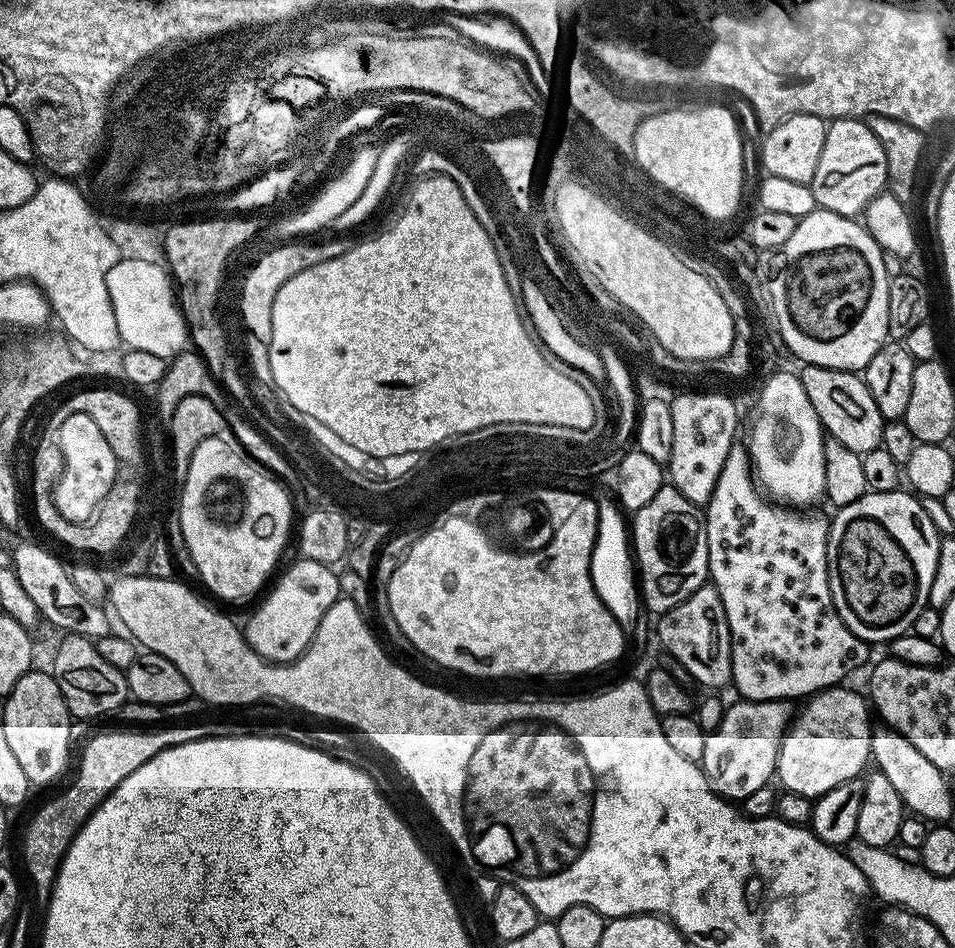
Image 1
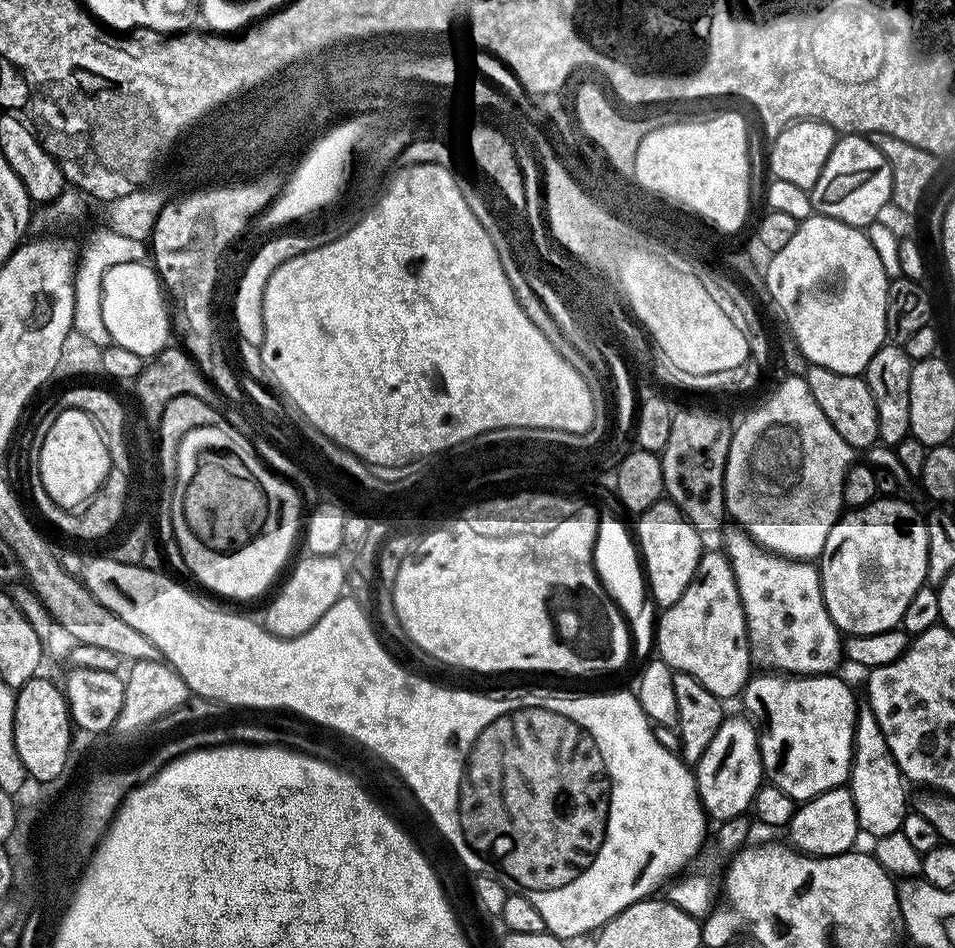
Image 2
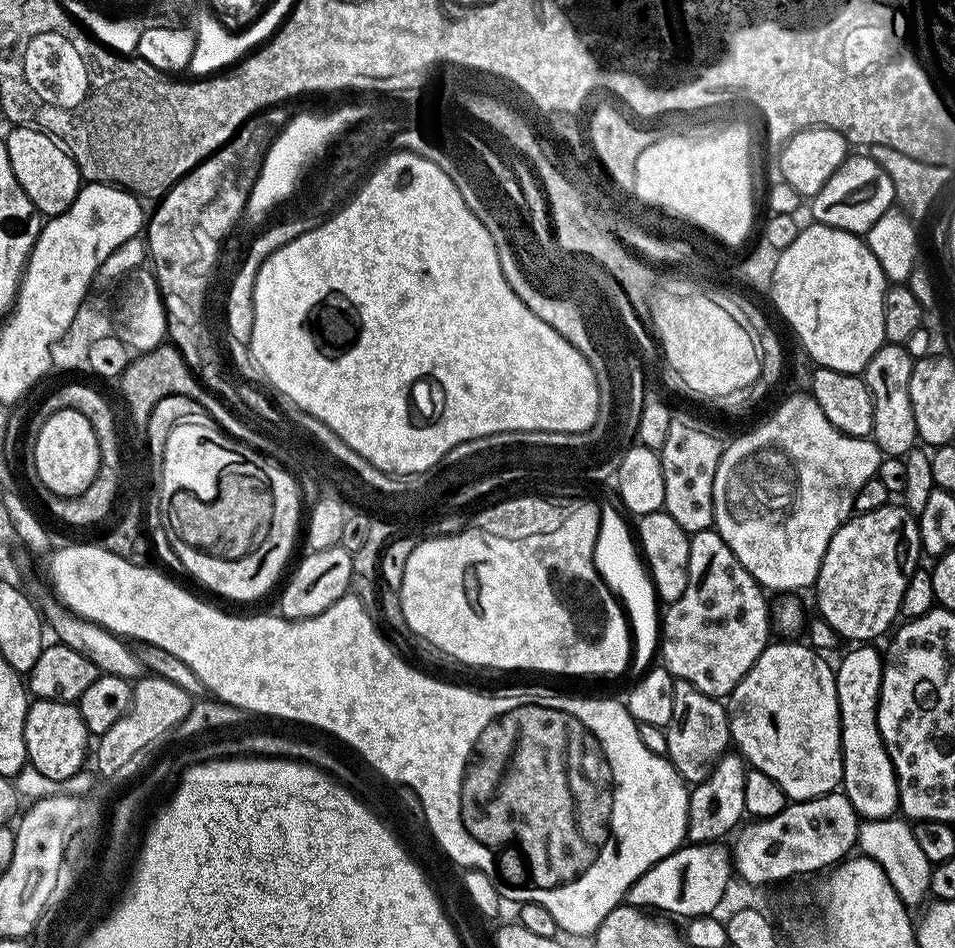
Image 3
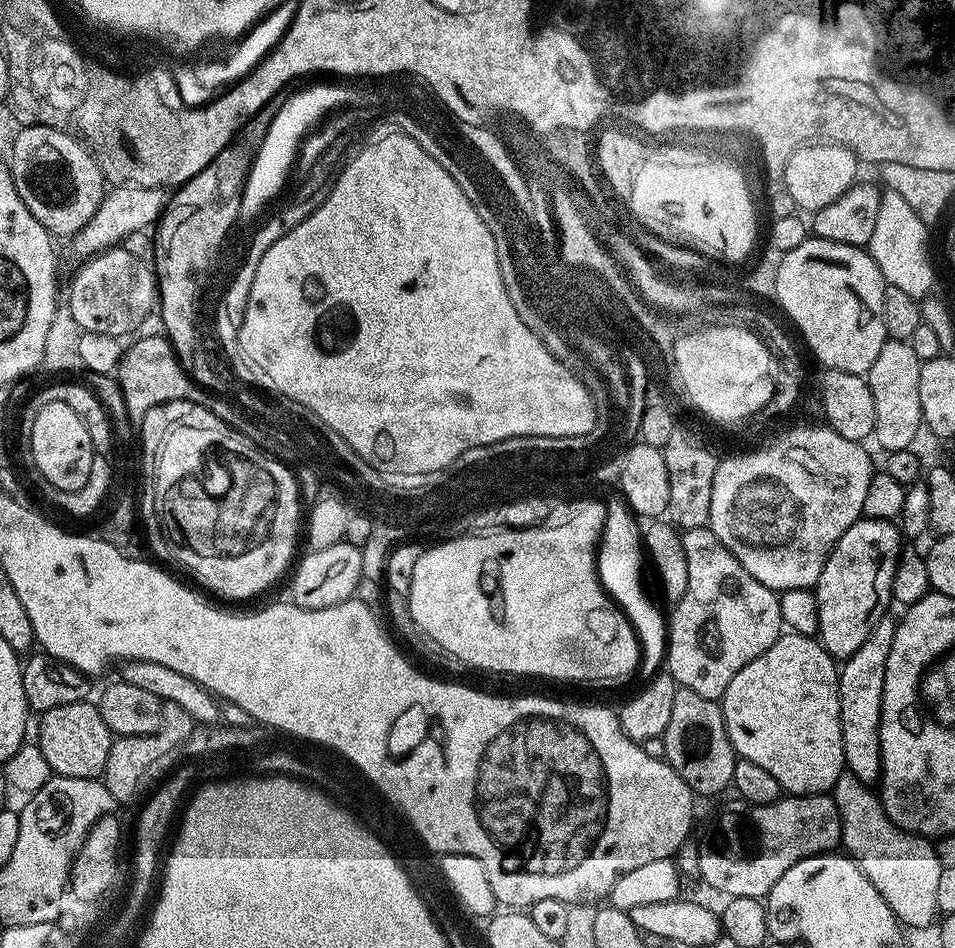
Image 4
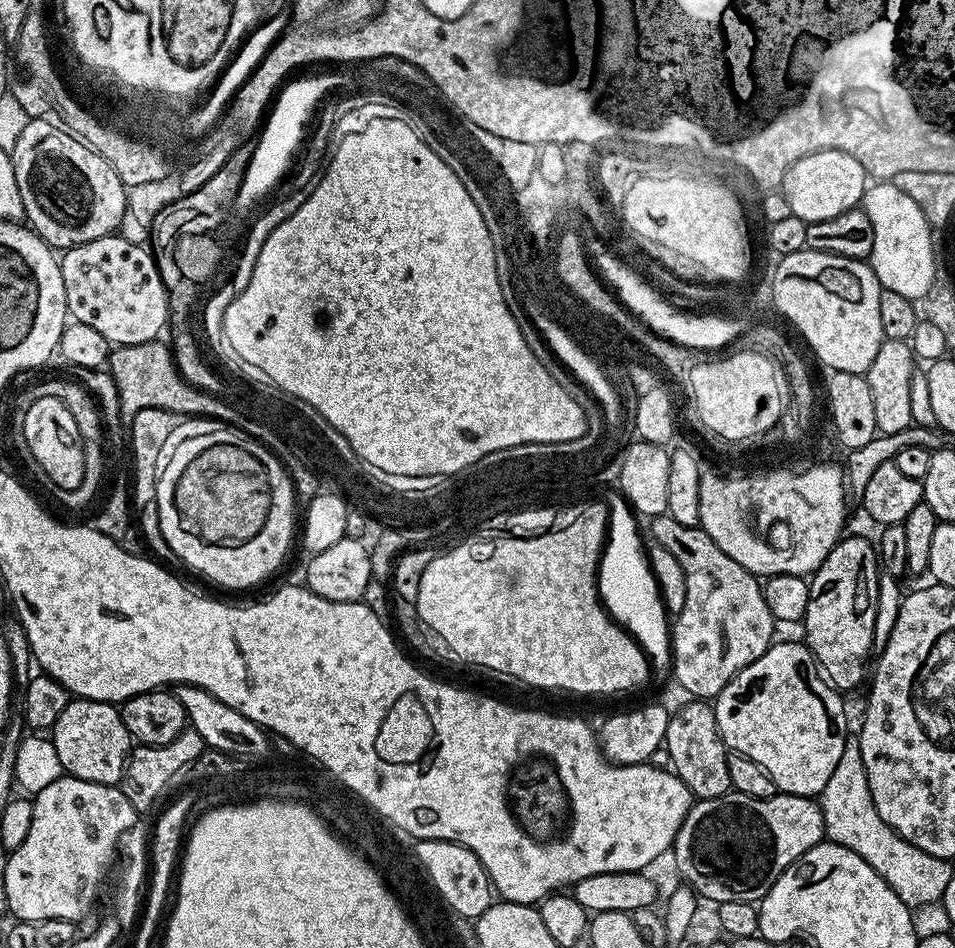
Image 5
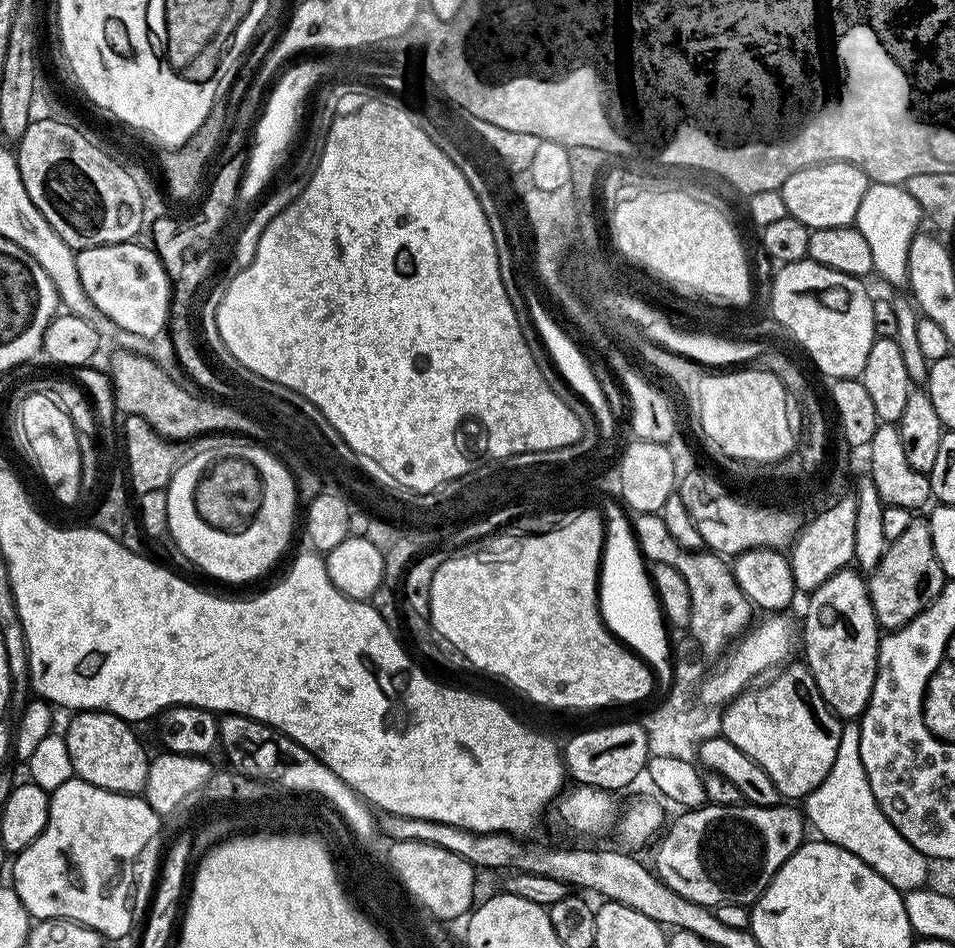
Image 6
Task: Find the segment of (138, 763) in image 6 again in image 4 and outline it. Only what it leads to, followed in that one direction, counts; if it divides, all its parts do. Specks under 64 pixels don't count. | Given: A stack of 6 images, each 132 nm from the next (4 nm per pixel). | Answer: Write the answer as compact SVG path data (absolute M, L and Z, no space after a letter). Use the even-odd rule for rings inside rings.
M92 702L67 704L43 713L40 720L38 743L51 771L66 778L94 780L103 777L106 758L114 739L112 731L102 722L99 707Z

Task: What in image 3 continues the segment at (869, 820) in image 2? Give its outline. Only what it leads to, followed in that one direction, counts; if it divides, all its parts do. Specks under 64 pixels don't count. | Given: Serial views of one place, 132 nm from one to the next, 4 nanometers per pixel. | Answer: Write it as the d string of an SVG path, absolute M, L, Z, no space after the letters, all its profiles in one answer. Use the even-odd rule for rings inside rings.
M872 644L851 648L835 665L835 689L838 690L840 718L840 748L844 763L842 791L864 820L887 820L897 815L900 806L896 771L877 720L880 702L883 655Z

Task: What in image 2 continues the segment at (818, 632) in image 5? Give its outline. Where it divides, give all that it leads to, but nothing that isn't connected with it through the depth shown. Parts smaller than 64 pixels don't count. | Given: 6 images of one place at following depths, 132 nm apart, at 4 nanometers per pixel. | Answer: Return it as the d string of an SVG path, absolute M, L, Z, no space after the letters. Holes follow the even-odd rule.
M877 498L865 508L845 511L826 538L826 546L818 558L822 594L830 618L848 636L866 636L895 629L903 621L910 598L925 587L928 578L928 543L925 517L919 516L901 498Z

